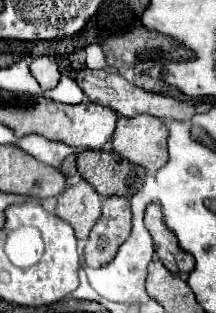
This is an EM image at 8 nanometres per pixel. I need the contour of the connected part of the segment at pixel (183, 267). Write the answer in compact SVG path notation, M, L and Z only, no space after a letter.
M158 205L146 207L144 223L154 239L156 255L164 263L164 267L176 275L188 275L194 269L194 257L178 247L174 233L170 233L170 229L162 221L162 211Z

